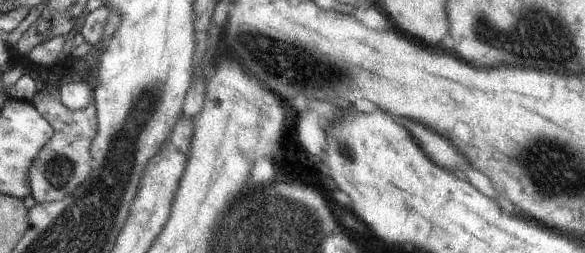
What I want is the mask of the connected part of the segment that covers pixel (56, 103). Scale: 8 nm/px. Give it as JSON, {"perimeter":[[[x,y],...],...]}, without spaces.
{"perimeter":[[[45,90],[37,91],[30,102],[51,125],[53,135],[35,154],[28,169],[29,195],[35,203],[57,201],[71,193],[89,175],[89,145],[91,137],[95,135],[95,107],[92,103],[87,103],[78,110],[67,109],[59,99],[50,96]]]}

